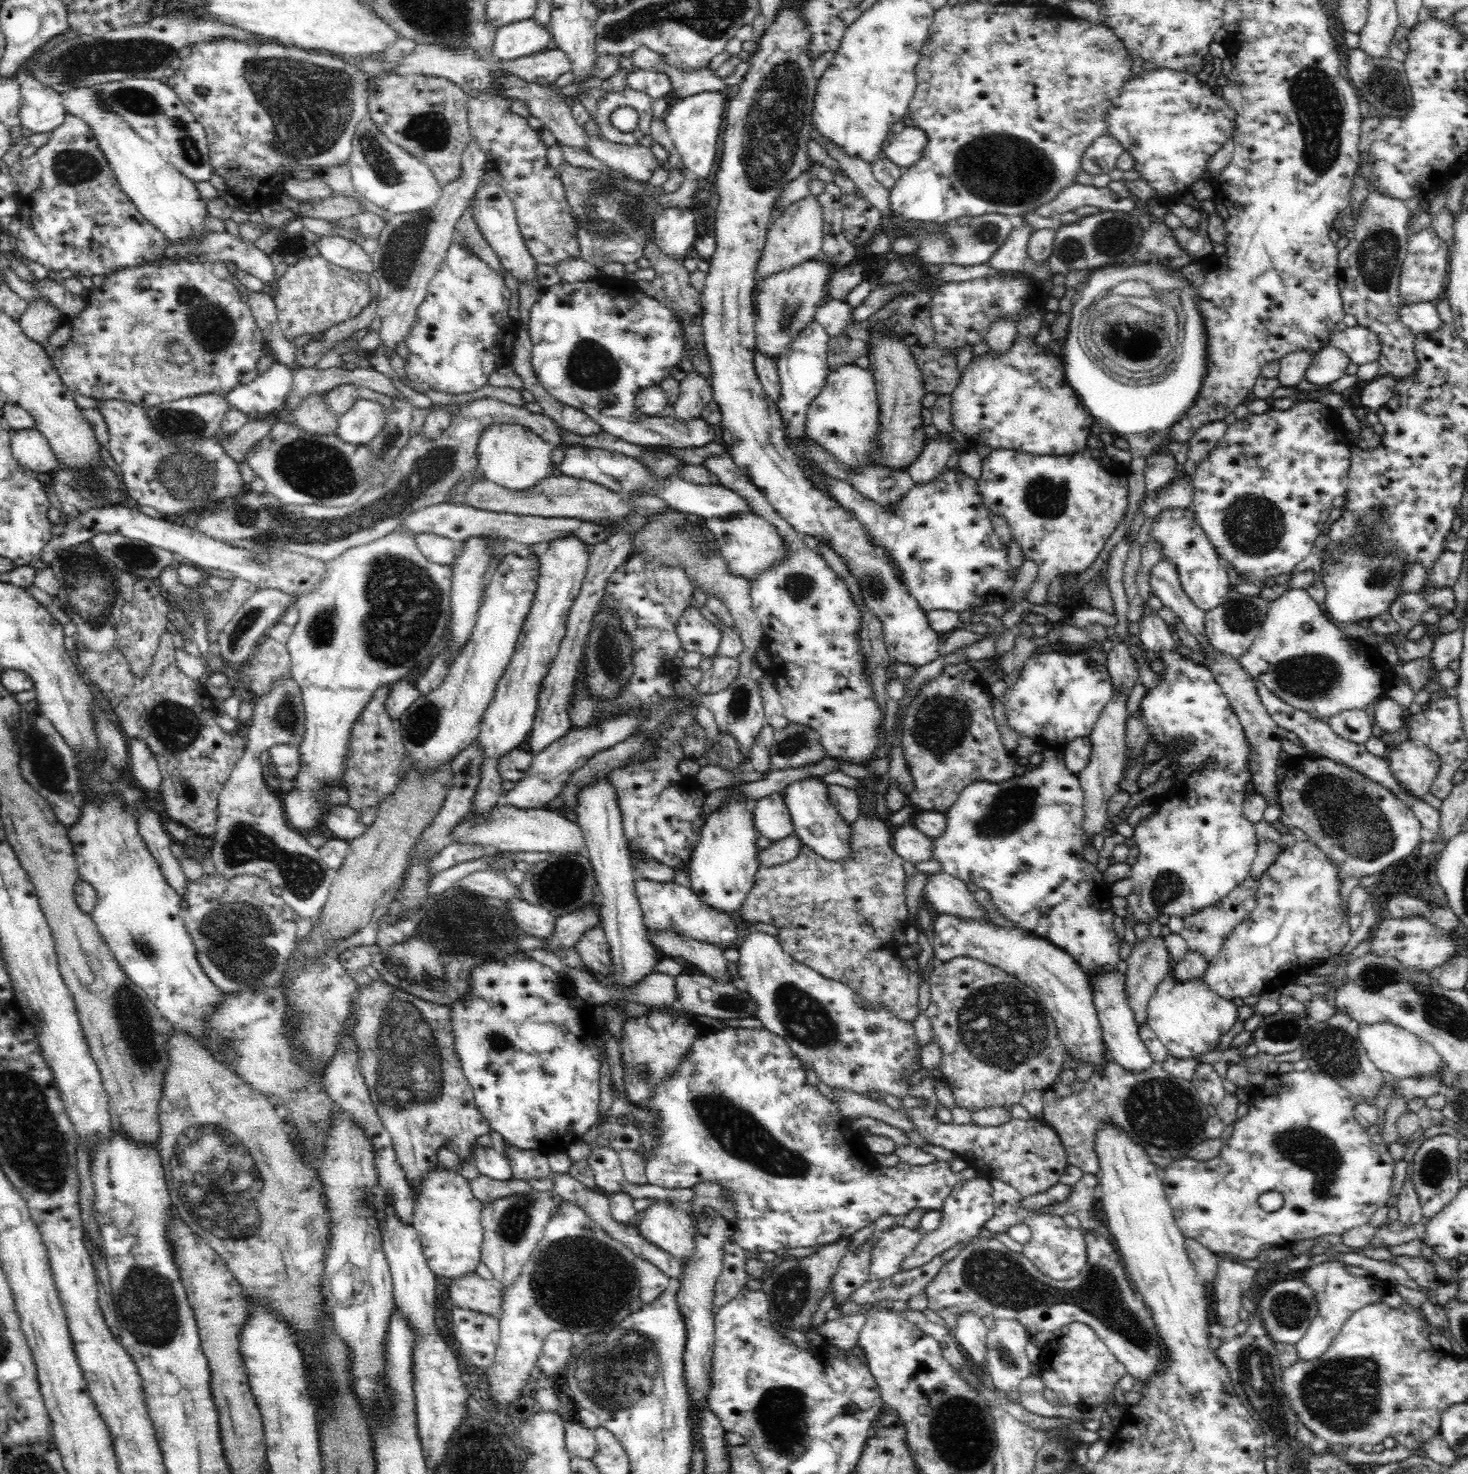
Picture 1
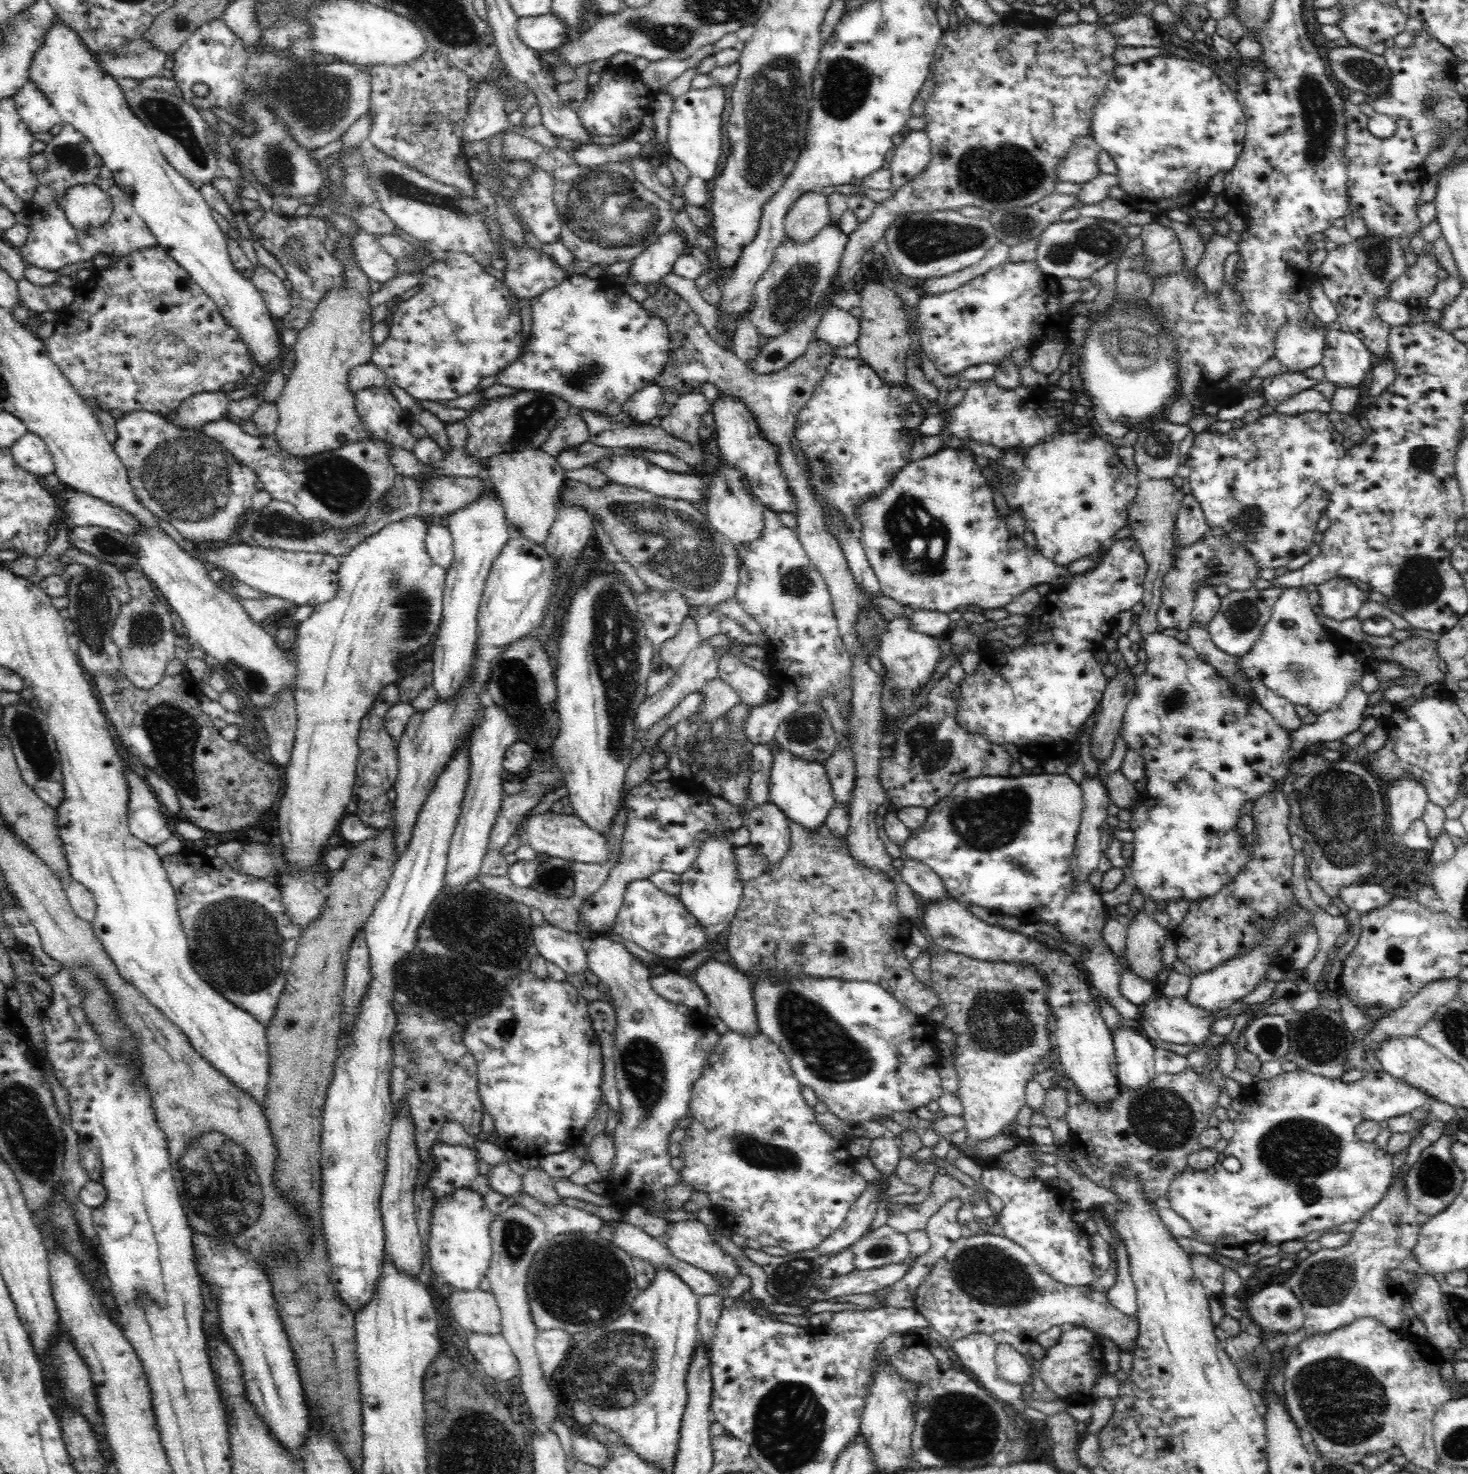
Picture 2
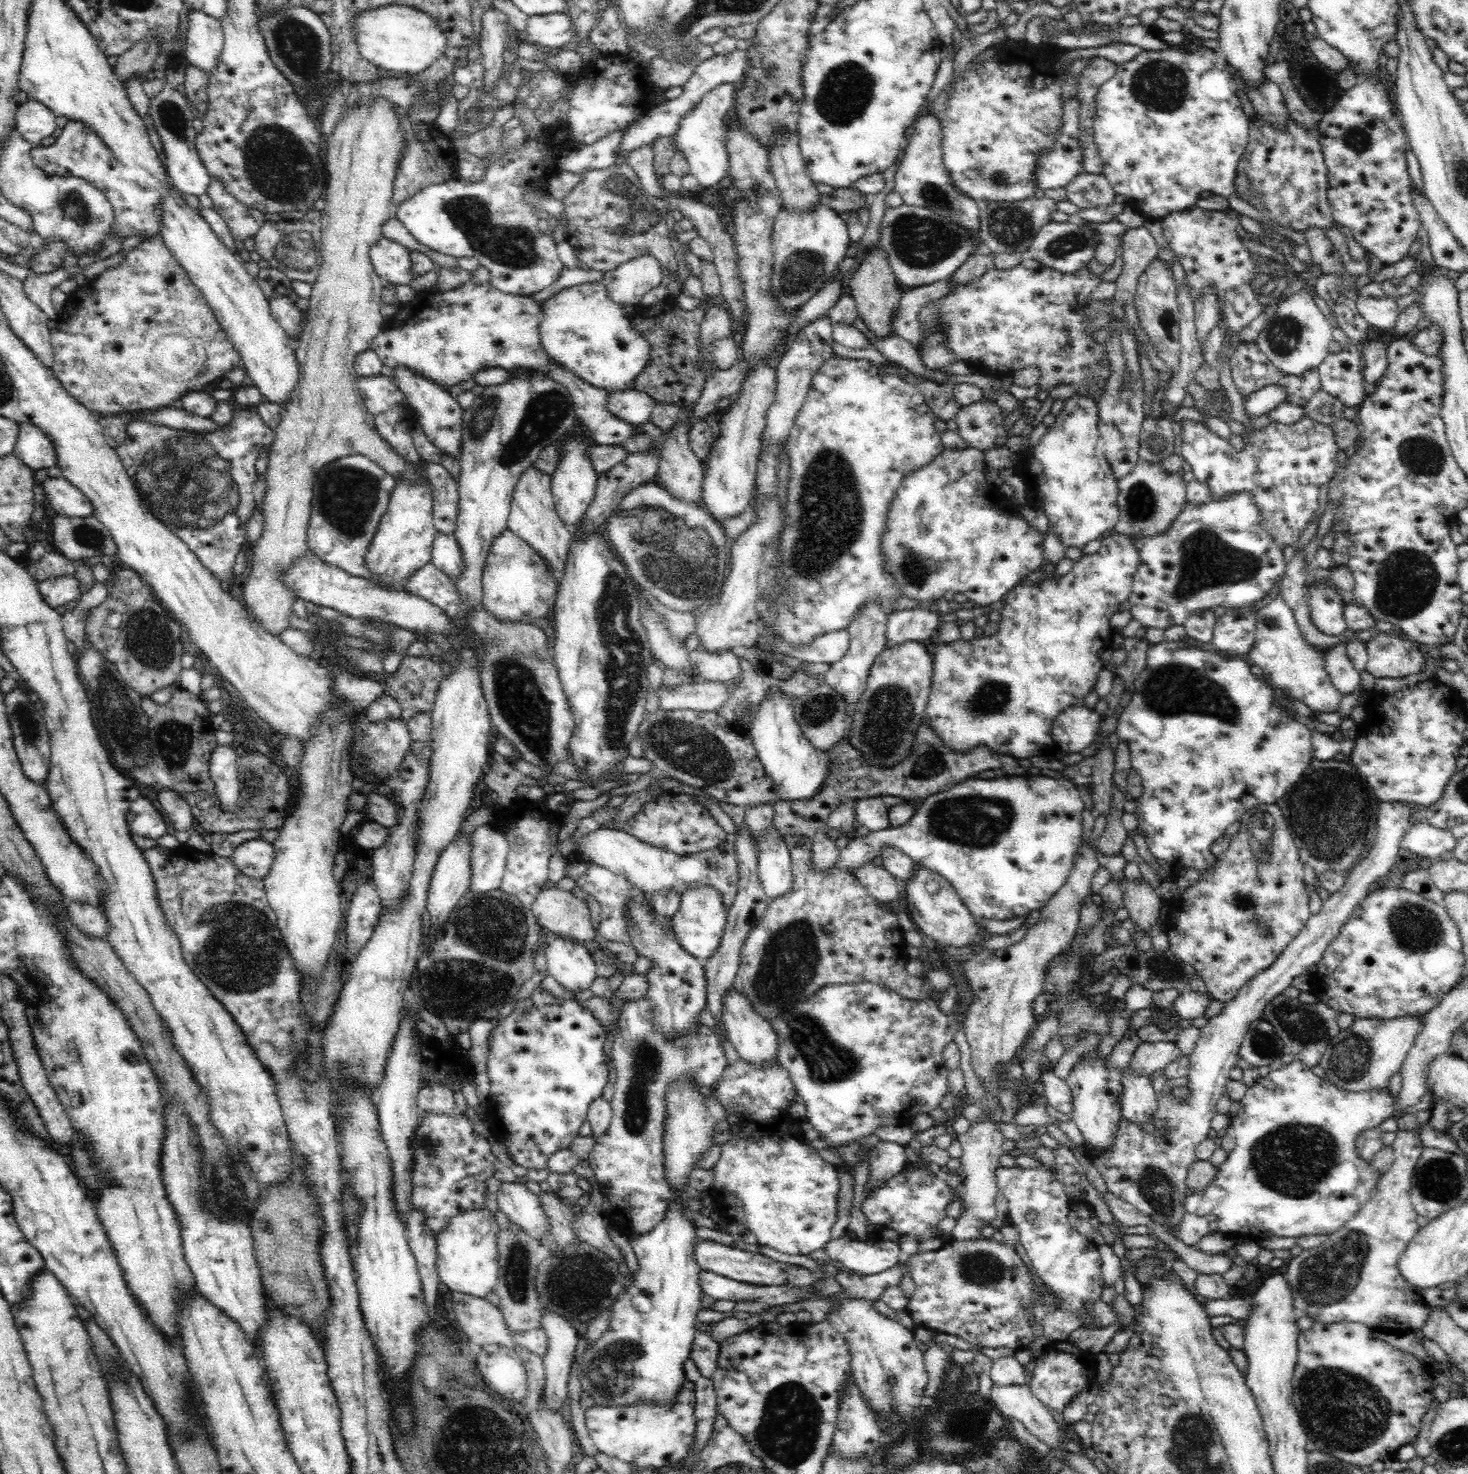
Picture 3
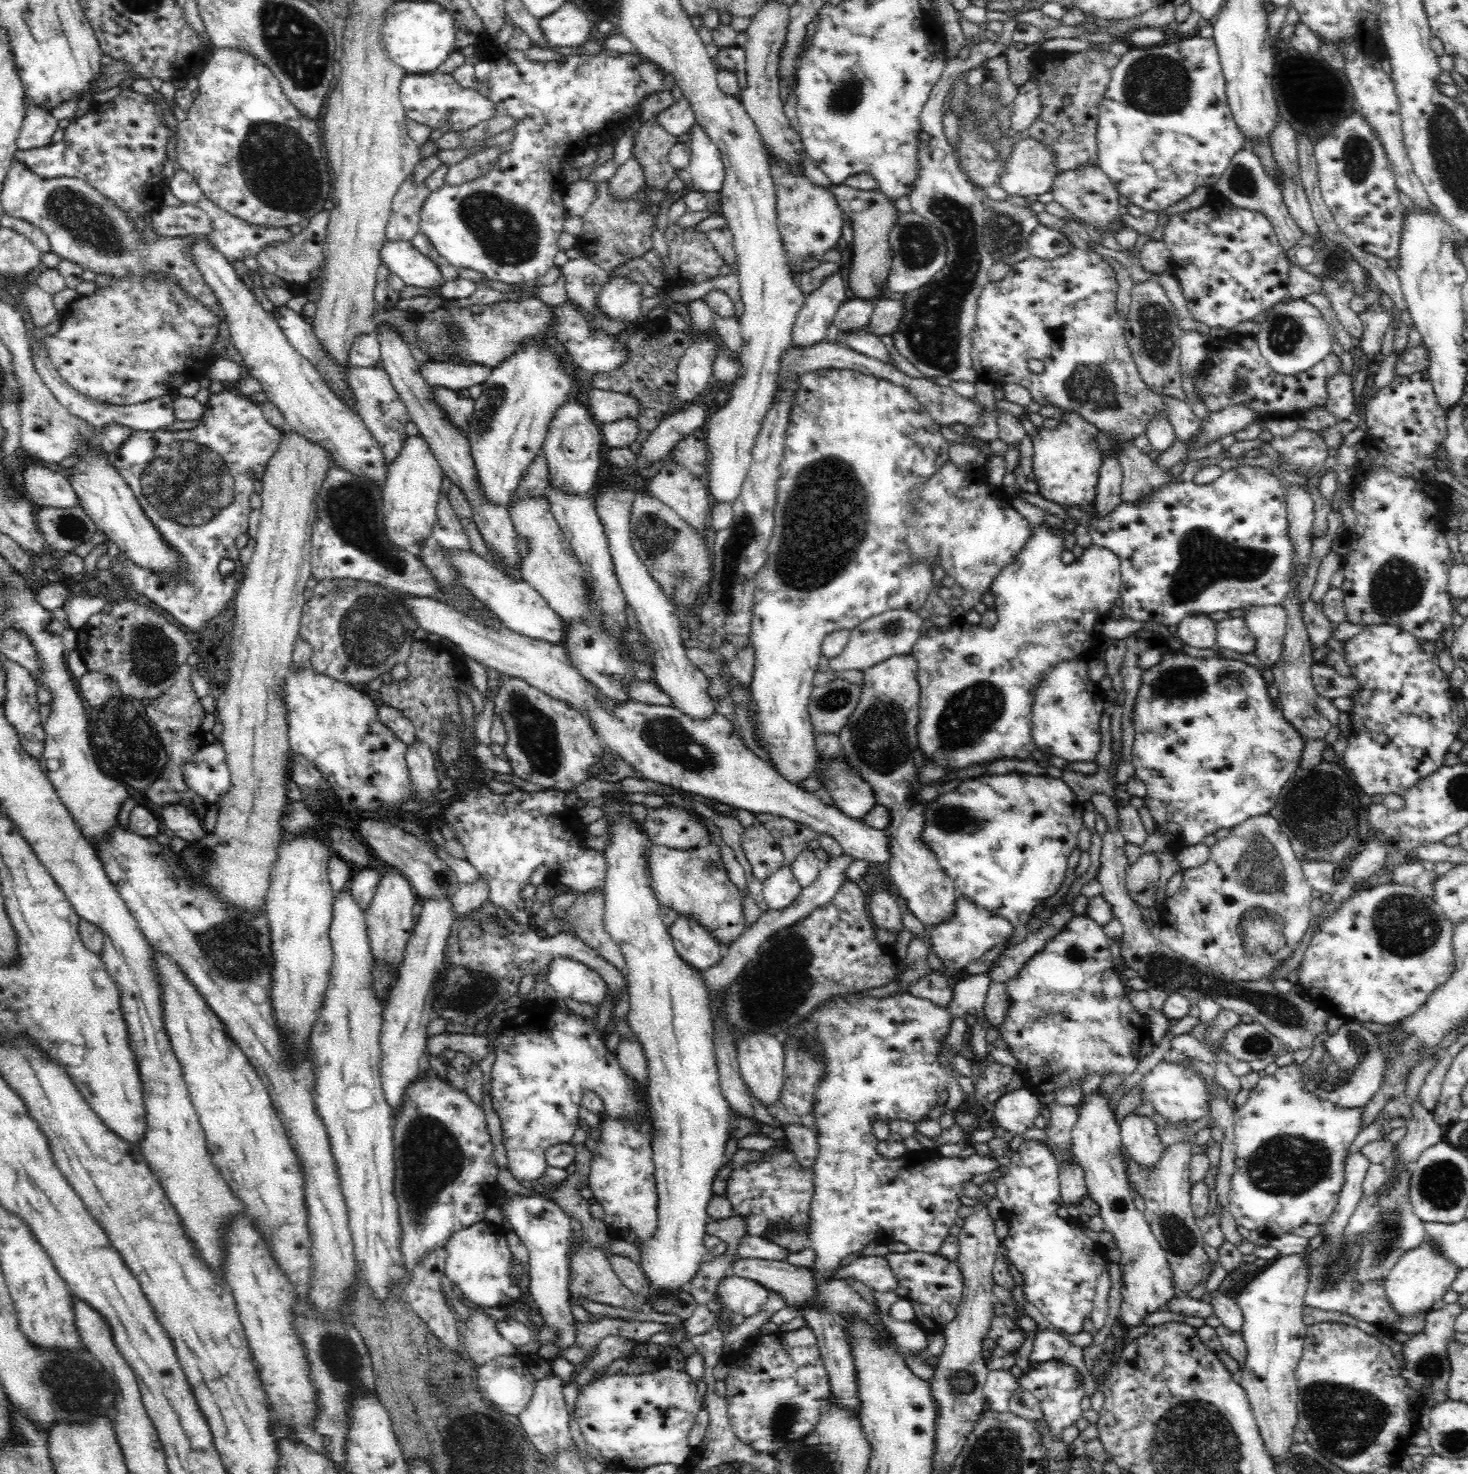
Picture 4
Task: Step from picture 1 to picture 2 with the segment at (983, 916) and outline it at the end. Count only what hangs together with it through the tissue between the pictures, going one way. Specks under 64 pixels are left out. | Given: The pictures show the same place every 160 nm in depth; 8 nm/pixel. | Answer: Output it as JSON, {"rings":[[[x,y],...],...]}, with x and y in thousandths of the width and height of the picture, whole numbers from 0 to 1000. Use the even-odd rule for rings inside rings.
{"rings":[[[620,582],[616,583],[614,588],[612,589],[612,594],[614,598],[620,601],[621,605],[624,605],[629,611],[640,611],[645,607],[640,595],[625,583]]]}

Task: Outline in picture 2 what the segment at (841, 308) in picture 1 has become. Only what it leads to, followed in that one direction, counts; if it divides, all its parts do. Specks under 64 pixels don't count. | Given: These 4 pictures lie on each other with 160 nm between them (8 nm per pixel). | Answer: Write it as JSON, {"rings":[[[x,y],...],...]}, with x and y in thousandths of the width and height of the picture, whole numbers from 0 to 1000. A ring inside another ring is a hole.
{"rings":[[[565,209],[555,224],[556,229],[567,235],[584,233],[586,227],[585,217],[572,209]]]}

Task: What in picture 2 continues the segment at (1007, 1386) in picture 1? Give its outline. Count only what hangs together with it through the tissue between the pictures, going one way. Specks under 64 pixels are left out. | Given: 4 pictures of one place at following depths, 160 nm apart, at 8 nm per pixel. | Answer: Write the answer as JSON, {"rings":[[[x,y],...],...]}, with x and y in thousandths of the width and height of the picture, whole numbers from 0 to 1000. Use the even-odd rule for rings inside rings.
{"rings":[[[679,912],[678,925],[681,934],[687,938],[699,939],[702,936],[702,929],[697,919],[688,912]]]}

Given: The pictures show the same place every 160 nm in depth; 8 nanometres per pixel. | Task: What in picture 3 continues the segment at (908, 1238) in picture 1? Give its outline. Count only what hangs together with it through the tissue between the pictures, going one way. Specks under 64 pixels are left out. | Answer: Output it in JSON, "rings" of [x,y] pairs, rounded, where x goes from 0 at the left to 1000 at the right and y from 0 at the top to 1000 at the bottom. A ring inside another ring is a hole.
{"rings":[[[575,837],[565,840],[559,847],[565,854],[574,856],[576,860],[582,862],[582,864],[591,866],[599,864],[614,856],[611,842],[602,841],[597,837],[593,841],[595,843],[587,843]]]}

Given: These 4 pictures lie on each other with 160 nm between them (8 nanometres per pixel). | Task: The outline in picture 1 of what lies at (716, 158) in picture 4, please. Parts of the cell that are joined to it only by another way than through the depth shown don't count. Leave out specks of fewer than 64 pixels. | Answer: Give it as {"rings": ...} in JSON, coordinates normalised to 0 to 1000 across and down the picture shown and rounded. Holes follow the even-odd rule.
{"rings":[[[477,62],[457,71],[450,81],[454,84],[465,112],[475,121],[483,121],[488,110],[488,95],[490,92],[490,83],[493,75],[494,62]]]}

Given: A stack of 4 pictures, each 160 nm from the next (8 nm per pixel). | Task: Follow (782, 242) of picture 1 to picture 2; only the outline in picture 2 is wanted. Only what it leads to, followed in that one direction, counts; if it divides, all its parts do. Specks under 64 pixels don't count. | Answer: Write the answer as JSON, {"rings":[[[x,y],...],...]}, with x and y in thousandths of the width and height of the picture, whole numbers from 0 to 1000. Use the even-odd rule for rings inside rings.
{"rings":[[[560,130],[548,130],[536,142],[534,150],[535,161],[549,164],[564,151],[566,151],[566,148],[563,133]]]}

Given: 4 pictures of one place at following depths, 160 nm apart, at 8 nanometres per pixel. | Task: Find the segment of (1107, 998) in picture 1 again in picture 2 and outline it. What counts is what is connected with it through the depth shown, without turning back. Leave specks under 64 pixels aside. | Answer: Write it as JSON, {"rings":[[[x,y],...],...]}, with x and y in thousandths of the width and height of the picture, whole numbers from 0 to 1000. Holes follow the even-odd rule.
{"rings":[[[771,697],[758,701],[761,718],[761,733],[764,739],[778,739],[788,730],[786,725],[786,710],[783,706]]]}

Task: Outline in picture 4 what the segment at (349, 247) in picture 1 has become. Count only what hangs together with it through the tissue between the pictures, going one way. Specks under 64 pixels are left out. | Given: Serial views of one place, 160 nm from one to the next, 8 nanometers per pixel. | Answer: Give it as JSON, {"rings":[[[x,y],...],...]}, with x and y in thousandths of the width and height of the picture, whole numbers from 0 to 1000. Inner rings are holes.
{"rings":[[[280,164],[262,164],[259,169],[261,178],[270,185],[278,194],[298,195],[302,193],[297,177],[285,171]]]}

